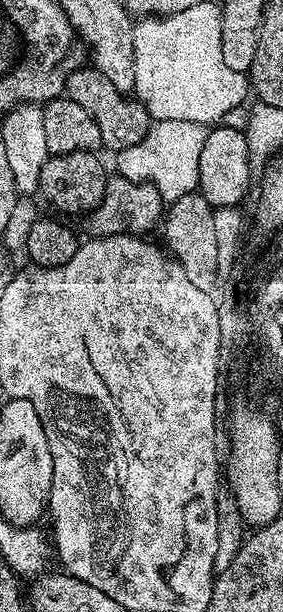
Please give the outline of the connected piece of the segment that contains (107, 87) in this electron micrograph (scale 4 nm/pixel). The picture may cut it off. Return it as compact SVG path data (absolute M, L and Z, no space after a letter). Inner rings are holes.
M81 68L69 70L68 79L64 85L64 94L74 104L82 104L90 116L94 116L94 124L98 124L98 132L102 132L101 147L106 151L117 152L138 144L147 134L150 125L148 107L125 91L119 90L102 76L102 72L95 68Z

